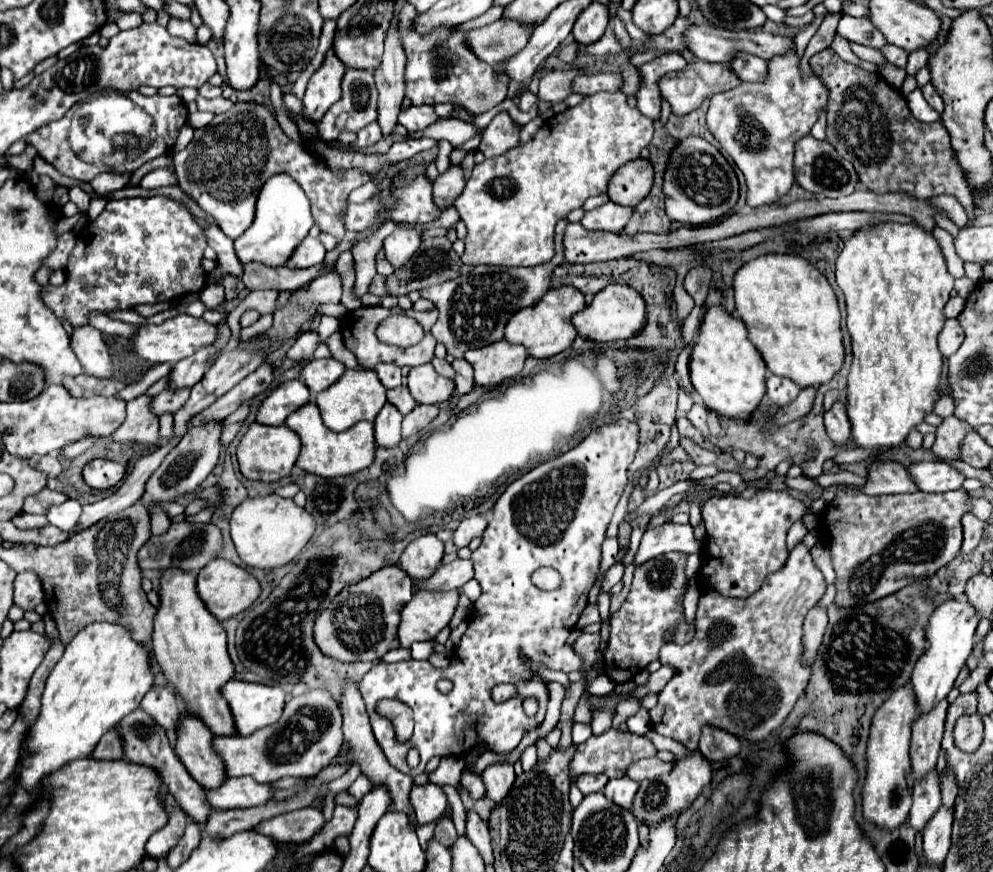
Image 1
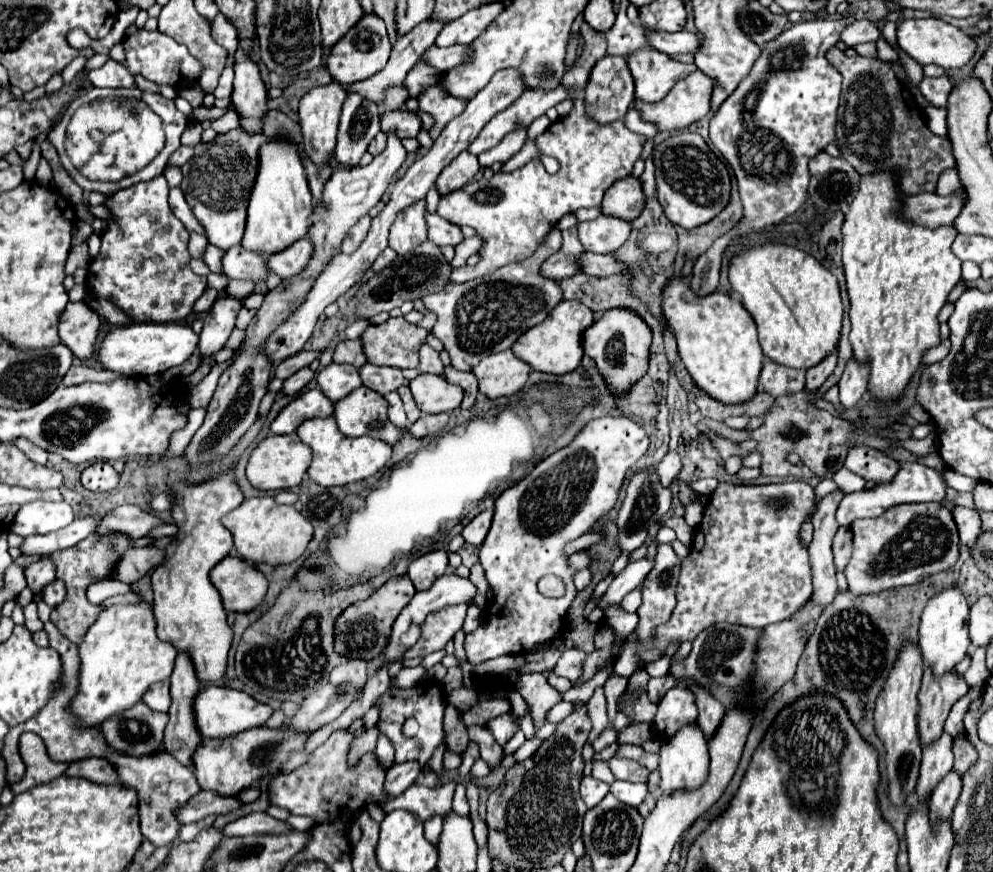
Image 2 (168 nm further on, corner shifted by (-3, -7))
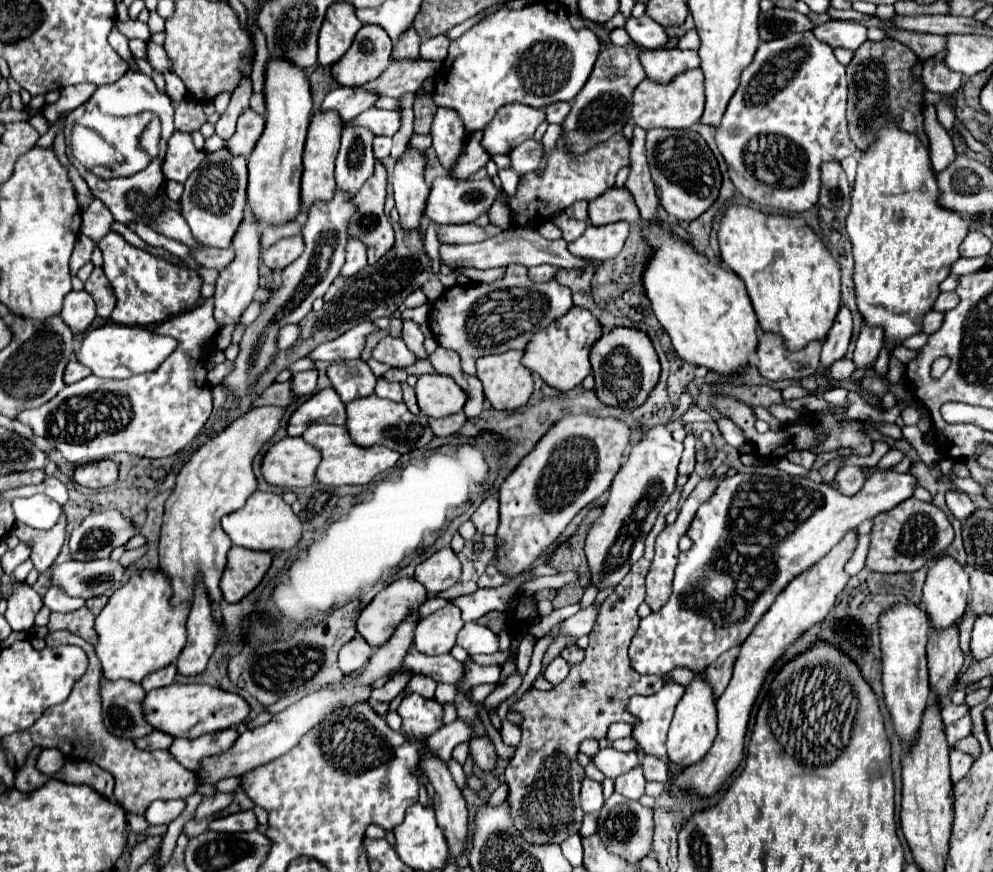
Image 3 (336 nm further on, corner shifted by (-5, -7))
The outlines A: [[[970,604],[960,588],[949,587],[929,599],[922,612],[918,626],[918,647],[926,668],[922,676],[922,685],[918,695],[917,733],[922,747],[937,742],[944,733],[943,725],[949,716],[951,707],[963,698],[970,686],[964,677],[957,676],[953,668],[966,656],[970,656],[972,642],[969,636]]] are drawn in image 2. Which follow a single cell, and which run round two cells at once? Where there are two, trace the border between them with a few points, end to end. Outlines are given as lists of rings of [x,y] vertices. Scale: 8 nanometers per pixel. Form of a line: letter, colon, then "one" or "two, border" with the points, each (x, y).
A: two, border (927, 666), (936, 677), (952, 671)

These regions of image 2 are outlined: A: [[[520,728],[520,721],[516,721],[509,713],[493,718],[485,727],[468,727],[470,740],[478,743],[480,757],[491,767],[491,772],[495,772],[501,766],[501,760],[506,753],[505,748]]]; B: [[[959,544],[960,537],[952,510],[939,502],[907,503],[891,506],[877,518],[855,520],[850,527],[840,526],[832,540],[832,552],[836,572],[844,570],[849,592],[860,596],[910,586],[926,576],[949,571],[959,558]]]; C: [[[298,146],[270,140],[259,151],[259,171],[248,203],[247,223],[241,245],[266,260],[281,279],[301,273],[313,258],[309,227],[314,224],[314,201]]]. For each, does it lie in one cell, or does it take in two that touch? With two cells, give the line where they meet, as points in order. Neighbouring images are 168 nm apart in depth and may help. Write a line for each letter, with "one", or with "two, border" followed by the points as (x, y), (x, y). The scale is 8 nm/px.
A: two, border (485, 726), (494, 739), (504, 748)
B: two, border (850, 527), (849, 529), (852, 534), (851, 554), (844, 569)
C: two, border (308, 238), (302, 237), (294, 241), (279, 252), (273, 253), (266, 260)

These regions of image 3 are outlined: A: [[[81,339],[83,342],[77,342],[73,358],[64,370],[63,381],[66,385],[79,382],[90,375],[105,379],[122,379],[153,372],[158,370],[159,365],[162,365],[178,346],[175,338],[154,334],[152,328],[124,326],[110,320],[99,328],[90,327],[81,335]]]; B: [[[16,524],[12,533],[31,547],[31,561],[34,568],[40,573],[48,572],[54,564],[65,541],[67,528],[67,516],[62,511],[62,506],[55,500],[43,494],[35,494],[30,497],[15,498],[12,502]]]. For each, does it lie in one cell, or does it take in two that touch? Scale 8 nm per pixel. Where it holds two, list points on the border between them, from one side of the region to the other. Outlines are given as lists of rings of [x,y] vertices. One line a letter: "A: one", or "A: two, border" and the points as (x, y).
A: two, border (73, 358), (85, 365), (92, 374)
B: two, border (62, 511), (58, 520), (48, 529), (37, 529), (21, 521), (16, 521)

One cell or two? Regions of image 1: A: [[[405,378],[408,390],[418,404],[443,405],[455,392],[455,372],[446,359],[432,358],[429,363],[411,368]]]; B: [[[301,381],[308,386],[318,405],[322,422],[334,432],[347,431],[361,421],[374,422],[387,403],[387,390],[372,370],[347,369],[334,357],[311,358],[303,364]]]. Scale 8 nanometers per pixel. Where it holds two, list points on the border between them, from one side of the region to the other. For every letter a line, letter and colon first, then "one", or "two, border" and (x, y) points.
A: two, border (430, 362), (437, 372), (453, 380)
B: two, border (347, 369), (327, 389), (317, 392), (312, 397)

